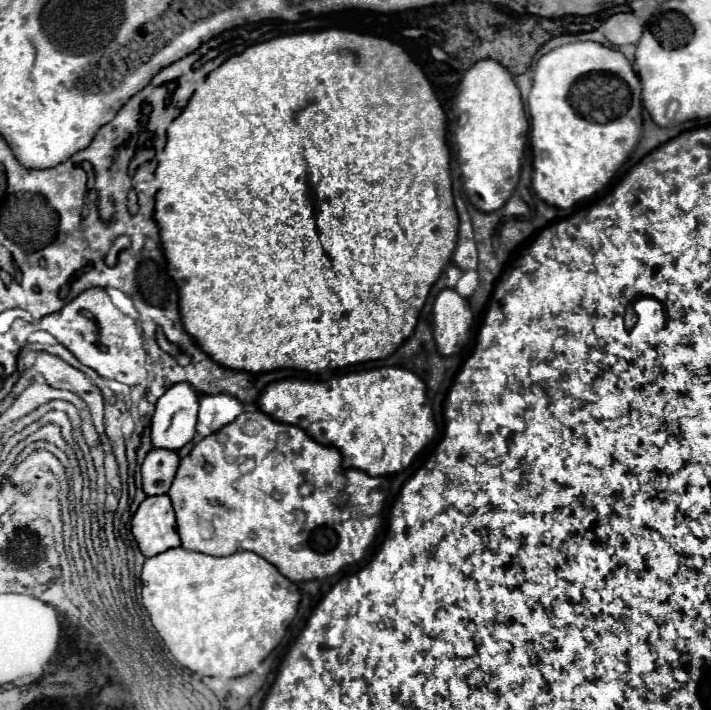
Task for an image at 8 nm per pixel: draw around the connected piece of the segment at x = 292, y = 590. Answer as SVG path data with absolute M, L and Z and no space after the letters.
M181 546L177 550L181 552L171 548L169 552L147 558L143 566L141 598L155 630L177 662L191 672L217 678L237 678L249 674L271 654L287 632L287 626L295 618L301 600L299 588L255 552L235 552L231 556L217 558L185 550Z

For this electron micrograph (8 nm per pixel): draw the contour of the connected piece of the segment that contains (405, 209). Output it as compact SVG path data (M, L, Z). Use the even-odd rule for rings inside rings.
M330 28L317 32L302 32L282 35L273 40L267 40L250 45L243 54L229 58L223 62L217 70L213 70L205 82L195 90L191 96L189 104L185 110L171 122L169 134L167 134L167 144L163 148L159 166L155 170L155 178L161 180L161 186L155 194L155 222L159 226L161 234L161 248L167 260L167 274L173 278L177 290L179 290L179 314L183 328L189 336L193 336L199 344L199 348L219 366L231 368L231 370L241 370L241 372L271 372L283 368L304 371L310 374L319 374L327 368L345 368L351 364L369 362L369 360L379 360L387 358L393 354L393 346L401 346L405 338L413 334L413 328L417 324L419 312L425 304L425 298L429 294L429 288L435 284L443 268L449 264L453 256L453 246L457 242L457 212L453 206L453 194L451 194L451 176L449 176L449 148L445 144L445 112L439 104L439 100L433 94L433 88L429 86L429 80L425 74L421 74L421 68L401 50L401 46L393 42L381 42L381 38L365 38L365 34L347 32L347 30Z

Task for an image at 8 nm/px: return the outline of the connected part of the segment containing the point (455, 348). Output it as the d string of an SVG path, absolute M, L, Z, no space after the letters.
M445 288L433 304L433 336L443 356L463 350L469 340L469 326L473 314L465 298L453 288Z

